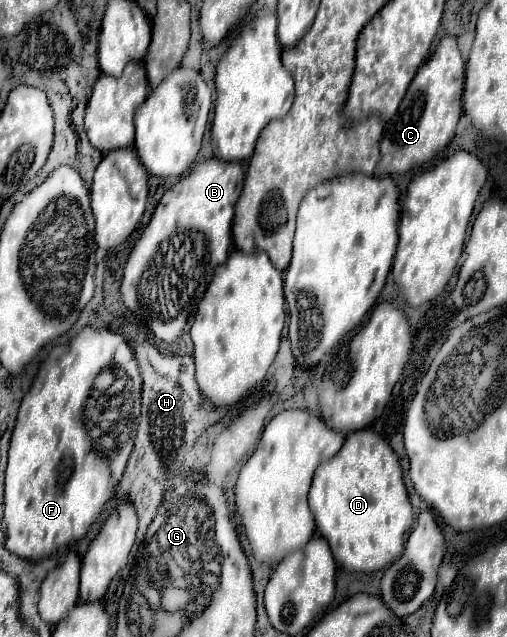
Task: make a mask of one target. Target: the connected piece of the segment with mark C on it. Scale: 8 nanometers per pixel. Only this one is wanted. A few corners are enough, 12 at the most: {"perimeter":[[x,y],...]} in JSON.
{"perimeter":[[442,37],[384,127],[376,177],[454,139],[466,63]]}

